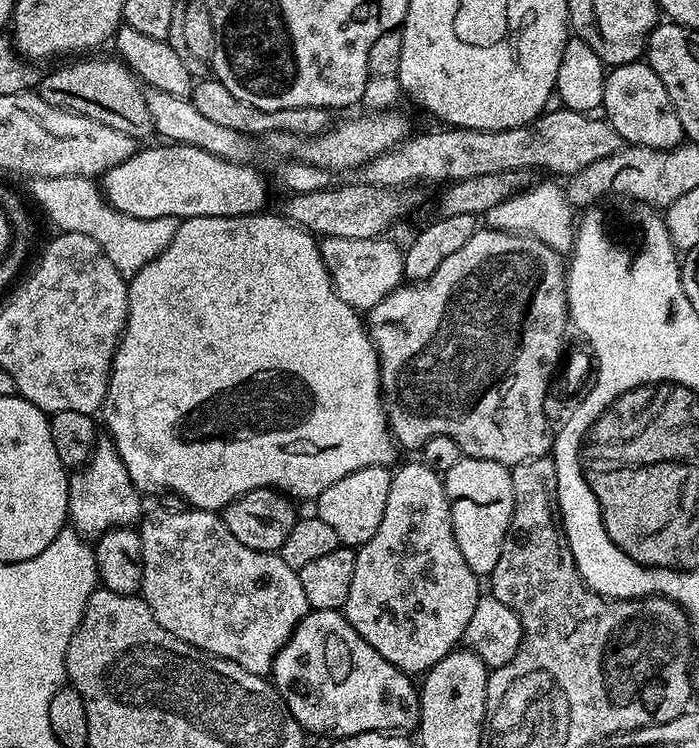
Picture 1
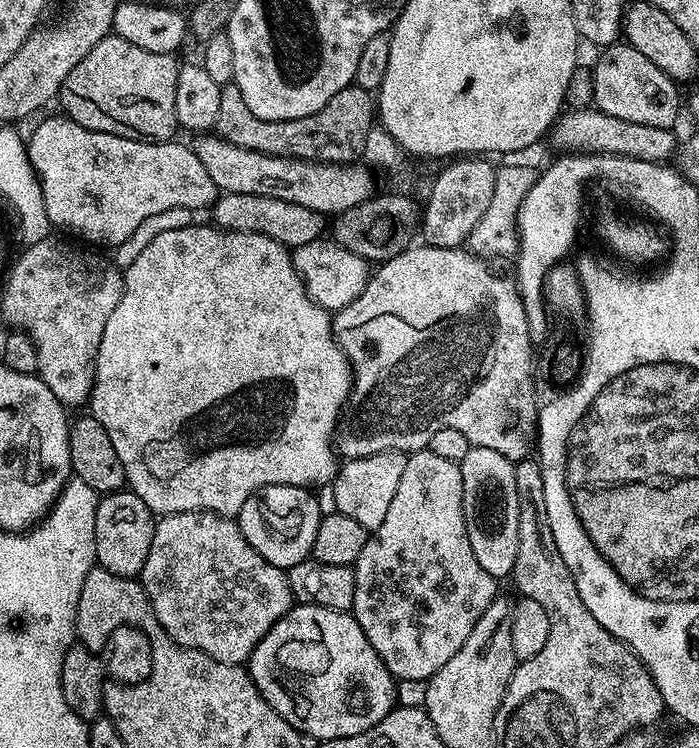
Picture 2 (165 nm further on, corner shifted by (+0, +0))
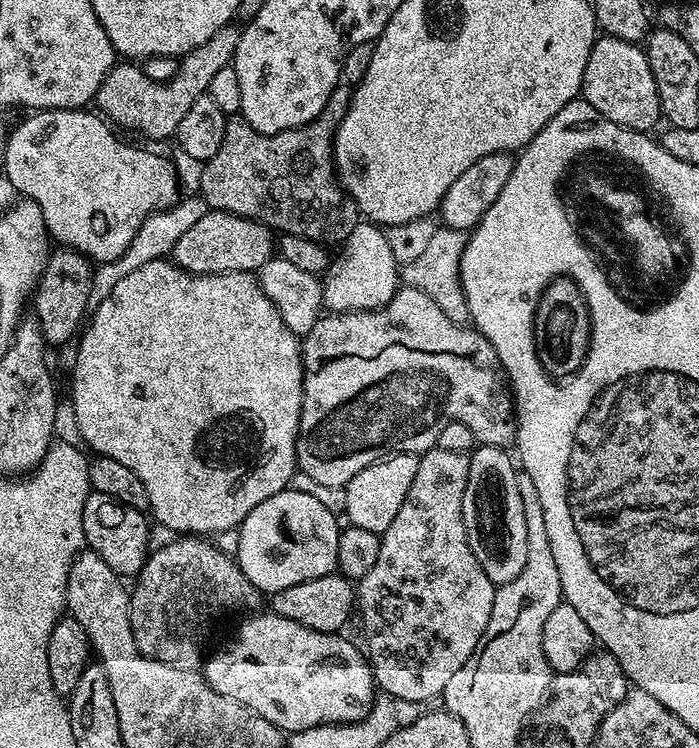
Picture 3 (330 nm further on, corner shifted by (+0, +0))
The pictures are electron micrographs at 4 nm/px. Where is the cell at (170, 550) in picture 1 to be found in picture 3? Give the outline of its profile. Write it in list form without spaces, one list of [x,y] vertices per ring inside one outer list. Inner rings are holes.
[[[180,534],[168,544],[157,547],[149,555],[133,584],[136,585],[131,585],[130,588],[128,613],[138,650],[143,656],[179,668],[201,667],[202,657],[205,655],[204,620],[210,619],[211,616],[228,616],[231,612],[247,613],[249,610],[259,609],[256,607],[262,600],[261,592],[252,585],[250,578],[246,578],[246,574],[242,574],[235,559],[217,547],[211,539],[201,538],[196,534]]]

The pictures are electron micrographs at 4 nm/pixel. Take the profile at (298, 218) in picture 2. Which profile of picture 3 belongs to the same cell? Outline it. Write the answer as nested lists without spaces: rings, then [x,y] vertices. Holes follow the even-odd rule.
[[[209,210],[190,226],[190,230],[186,230],[186,234],[182,234],[182,238],[178,238],[170,256],[179,268],[193,276],[213,276],[216,272],[255,273],[267,260],[273,259],[274,232],[257,220]]]

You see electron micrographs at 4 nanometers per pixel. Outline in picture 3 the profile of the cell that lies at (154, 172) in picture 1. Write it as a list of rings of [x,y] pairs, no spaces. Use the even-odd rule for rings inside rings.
[[[50,108],[25,115],[28,117],[12,133],[7,133],[2,172],[17,193],[40,207],[44,227],[59,247],[72,248],[102,265],[122,258],[126,246],[134,242],[134,234],[138,234],[142,222],[155,212],[172,207],[181,199],[182,189],[167,155],[159,156],[156,152],[123,144],[105,117],[88,111],[92,110]]]

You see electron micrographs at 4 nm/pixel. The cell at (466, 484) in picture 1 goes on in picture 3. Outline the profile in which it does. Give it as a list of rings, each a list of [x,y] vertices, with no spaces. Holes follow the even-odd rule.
[[[480,446],[471,453],[466,494],[462,494],[462,518],[466,538],[478,566],[497,586],[514,582],[526,566],[526,514],[522,514],[522,494],[518,494],[517,465],[503,448]]]

